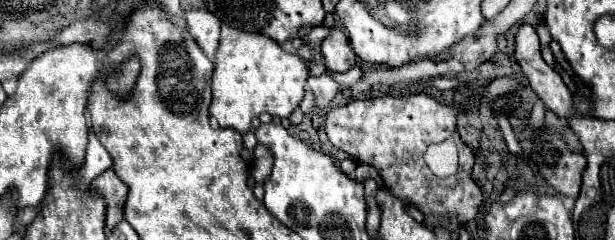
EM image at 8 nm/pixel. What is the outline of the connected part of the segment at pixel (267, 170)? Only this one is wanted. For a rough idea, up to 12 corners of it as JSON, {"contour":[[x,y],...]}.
{"contour":[[263,143],[253,151],[251,175],[265,183],[273,169],[273,155]]}

